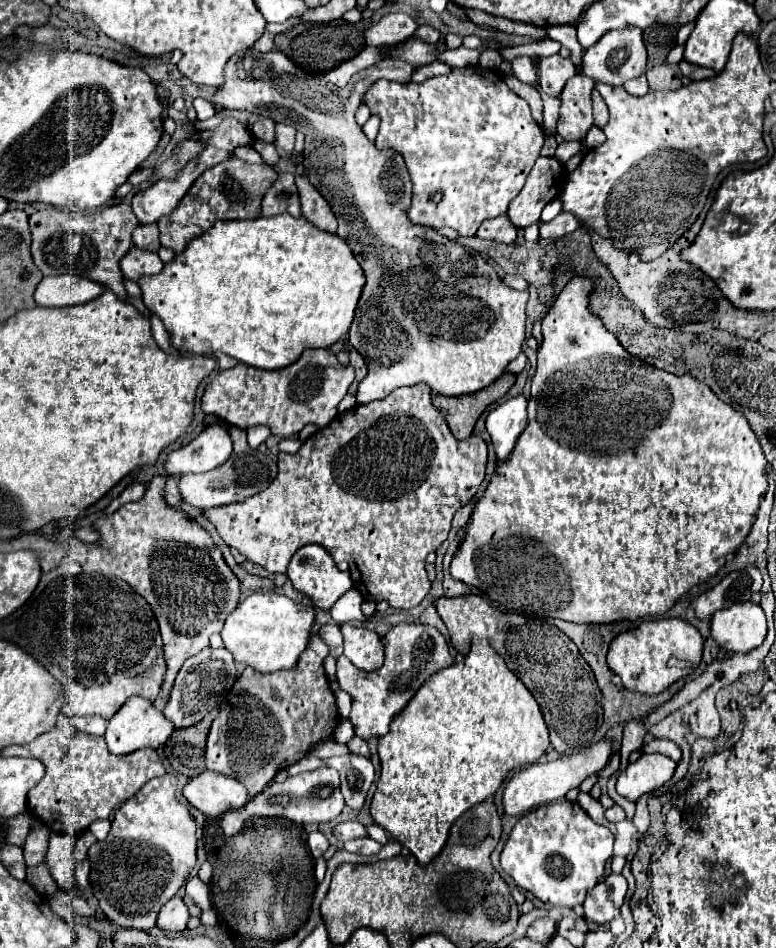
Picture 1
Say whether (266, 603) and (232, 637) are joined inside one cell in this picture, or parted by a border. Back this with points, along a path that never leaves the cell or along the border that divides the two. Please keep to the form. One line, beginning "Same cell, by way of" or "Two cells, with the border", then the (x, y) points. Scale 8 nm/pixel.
Same cell, by way of (247, 622)

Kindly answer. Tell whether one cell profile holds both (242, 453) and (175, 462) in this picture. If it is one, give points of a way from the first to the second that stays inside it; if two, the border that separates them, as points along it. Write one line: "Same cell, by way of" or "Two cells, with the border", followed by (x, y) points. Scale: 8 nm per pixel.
Two cells, with the border (176, 476), (179, 476), (181, 473), (203, 474), (224, 465), (233, 452), (233, 440), (228, 429)

